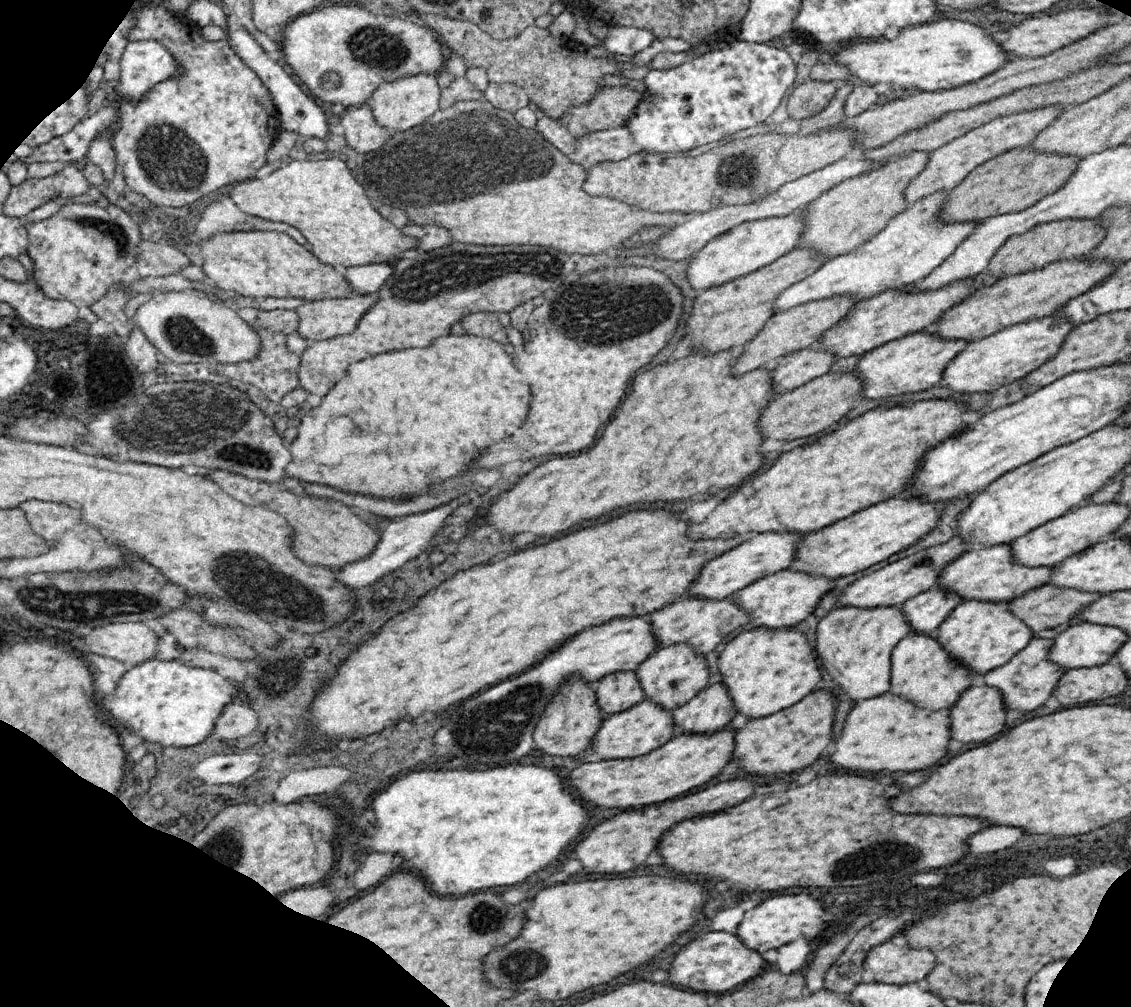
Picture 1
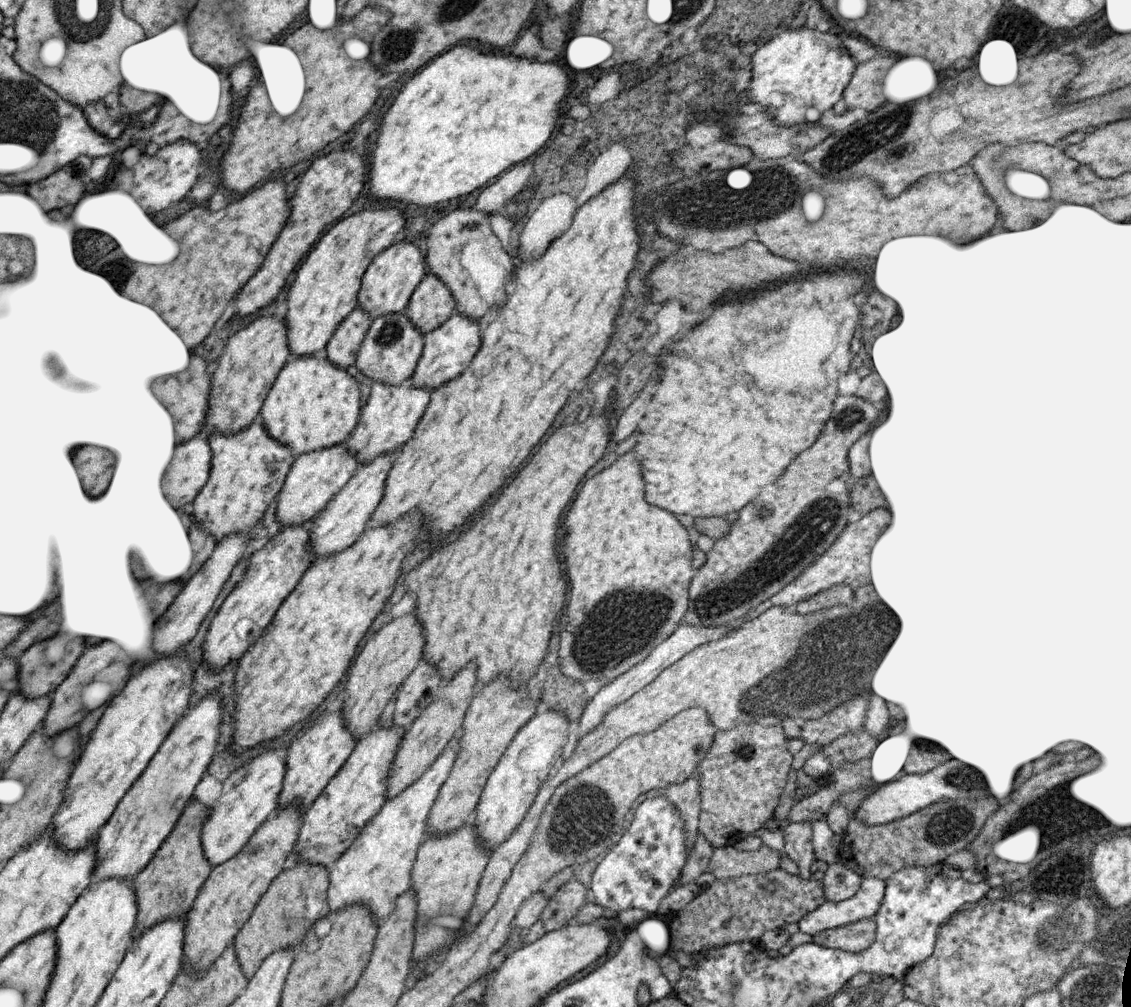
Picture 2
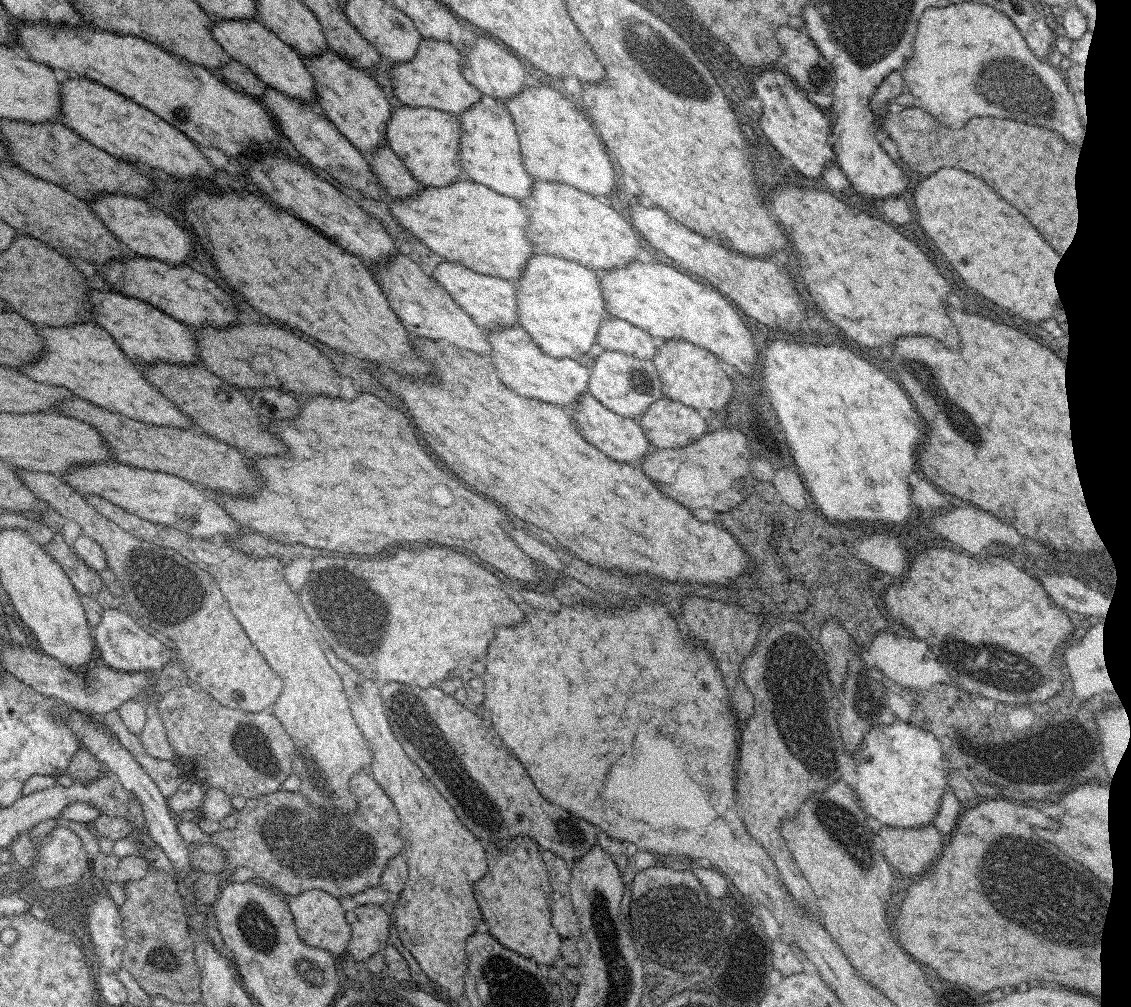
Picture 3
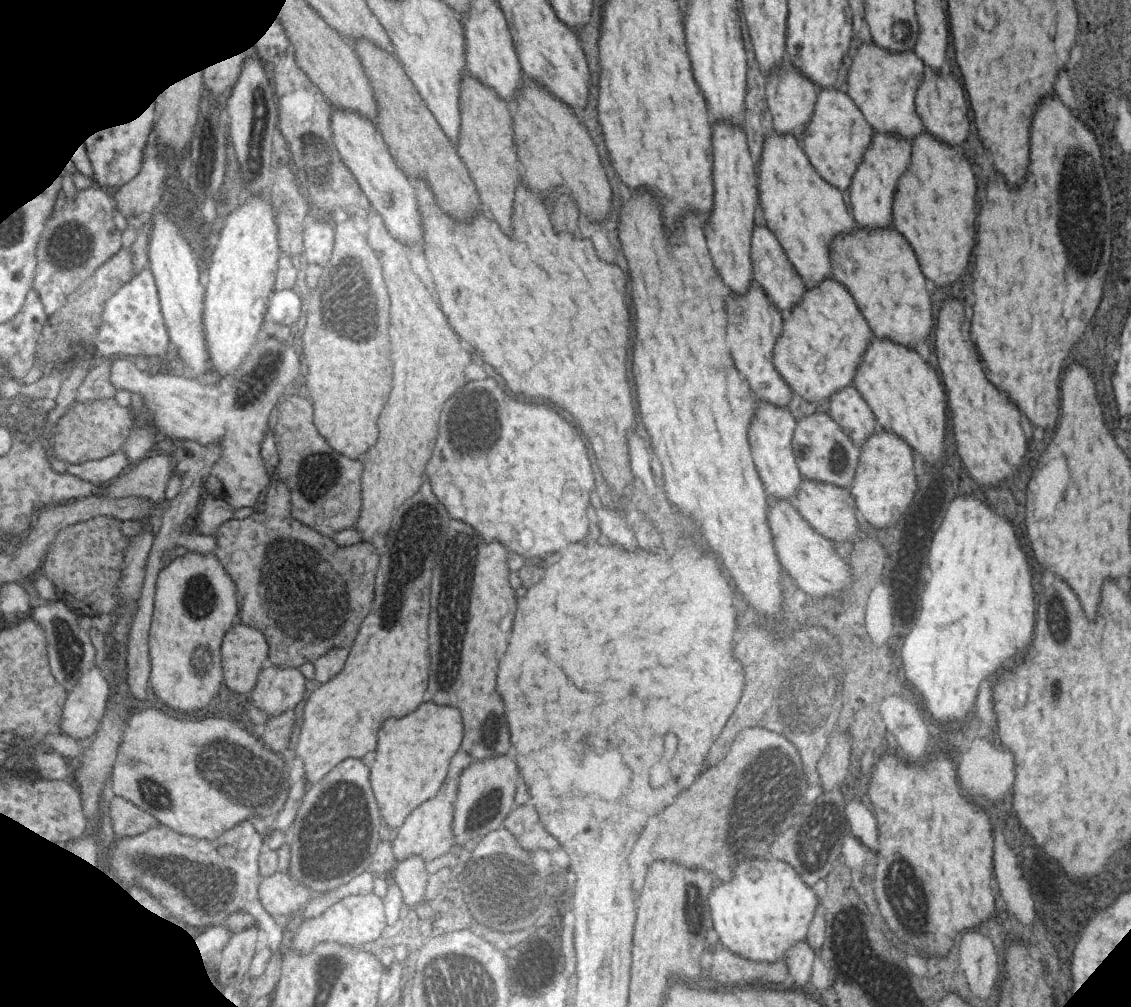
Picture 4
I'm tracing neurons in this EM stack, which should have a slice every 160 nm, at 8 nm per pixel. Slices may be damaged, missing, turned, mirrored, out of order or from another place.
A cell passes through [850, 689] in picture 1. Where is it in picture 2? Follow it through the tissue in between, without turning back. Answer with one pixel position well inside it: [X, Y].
[247, 471]

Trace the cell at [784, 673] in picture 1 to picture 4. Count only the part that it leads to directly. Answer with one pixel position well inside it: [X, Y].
[825, 336]

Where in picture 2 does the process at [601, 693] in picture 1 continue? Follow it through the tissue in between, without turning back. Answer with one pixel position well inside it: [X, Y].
[431, 303]

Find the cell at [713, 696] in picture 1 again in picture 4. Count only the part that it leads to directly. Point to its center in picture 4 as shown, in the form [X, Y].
[851, 412]

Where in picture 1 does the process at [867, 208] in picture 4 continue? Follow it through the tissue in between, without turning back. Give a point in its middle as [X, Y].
[924, 672]

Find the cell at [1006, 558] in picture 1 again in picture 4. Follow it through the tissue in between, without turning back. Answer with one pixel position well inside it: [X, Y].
[818, 22]

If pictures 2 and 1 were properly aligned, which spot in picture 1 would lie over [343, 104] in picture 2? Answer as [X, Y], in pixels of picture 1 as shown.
[606, 895]

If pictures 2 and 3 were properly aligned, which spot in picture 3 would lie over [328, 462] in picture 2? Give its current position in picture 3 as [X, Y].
[528, 327]

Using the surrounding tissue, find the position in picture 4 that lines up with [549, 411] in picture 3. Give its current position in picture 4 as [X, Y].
[760, 432]

